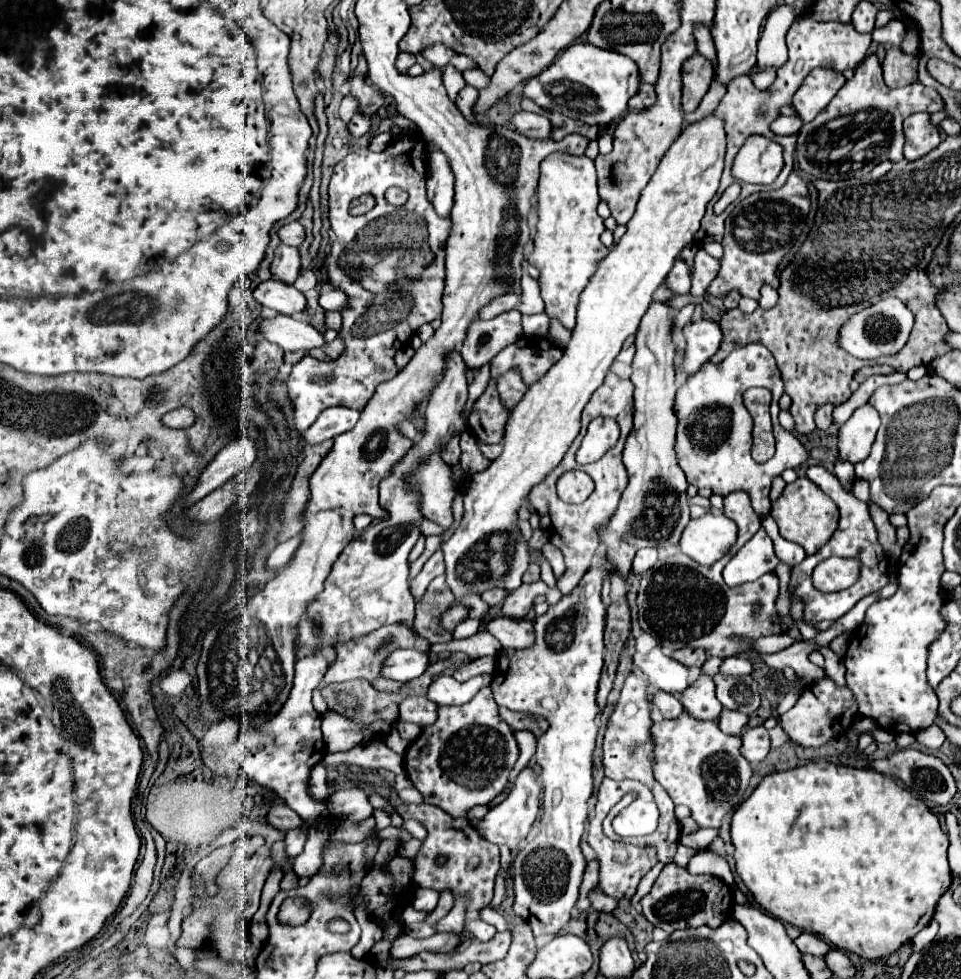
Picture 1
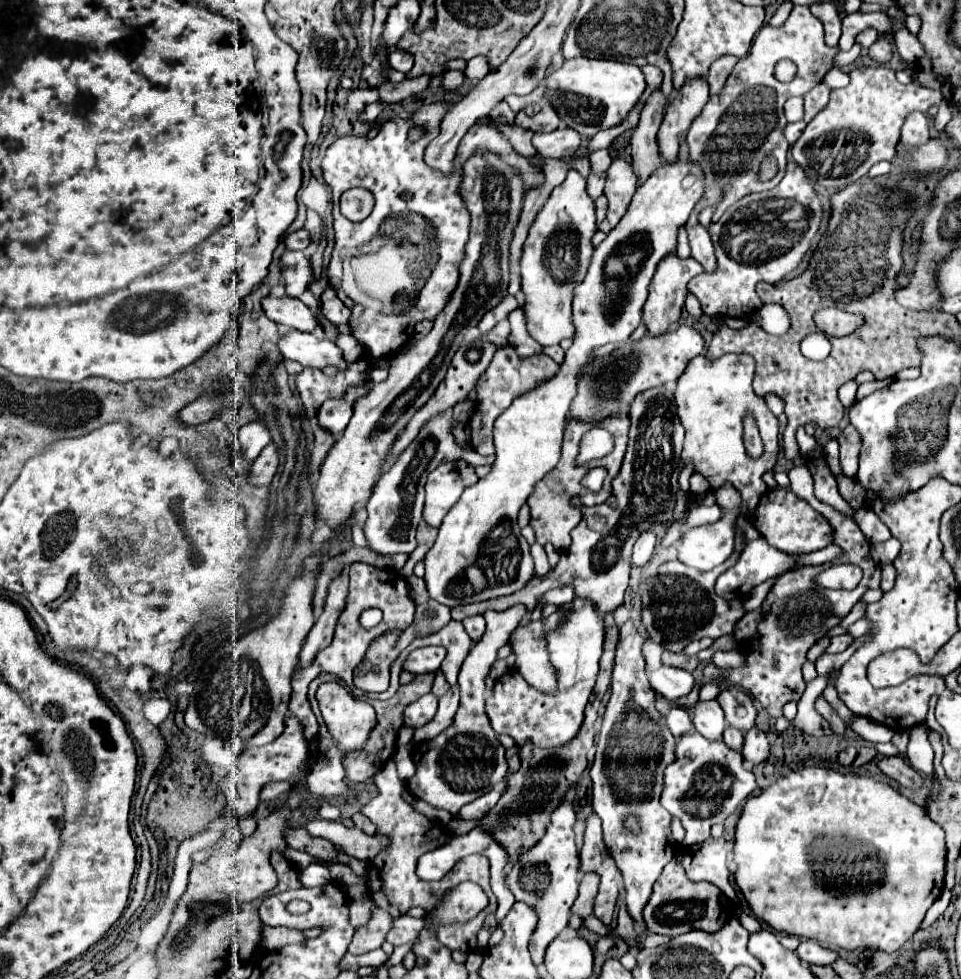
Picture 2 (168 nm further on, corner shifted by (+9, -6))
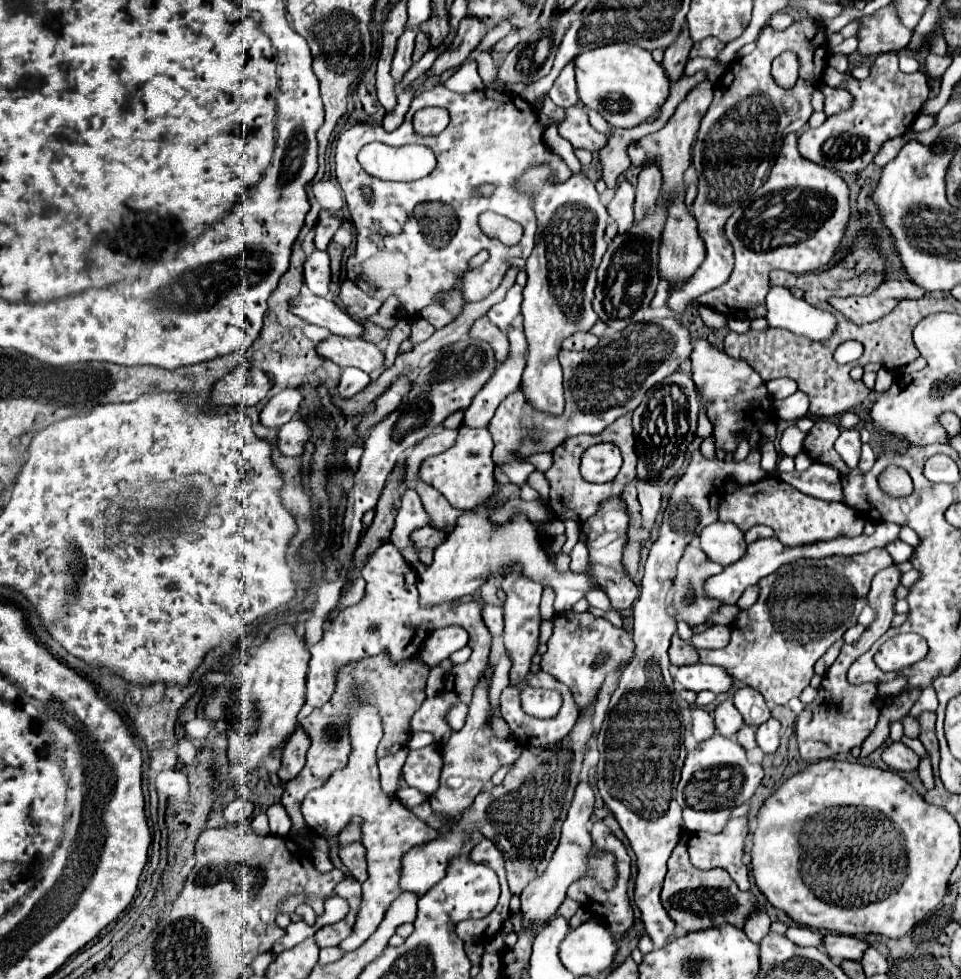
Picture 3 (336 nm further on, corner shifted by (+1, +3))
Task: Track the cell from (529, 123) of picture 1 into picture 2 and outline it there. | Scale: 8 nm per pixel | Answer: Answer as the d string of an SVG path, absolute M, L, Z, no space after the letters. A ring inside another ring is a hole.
M543 103L543 109L533 117L525 115L523 111L517 113L515 125L523 127L527 131L533 131L533 133L549 133L559 127L559 117L557 117L557 113L553 113L553 107L549 103Z

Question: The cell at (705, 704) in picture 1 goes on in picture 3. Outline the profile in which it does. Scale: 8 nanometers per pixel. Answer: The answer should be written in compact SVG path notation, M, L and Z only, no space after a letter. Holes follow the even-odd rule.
M725 700L723 704L717 706L715 726L717 726L719 734L725 736L725 738L735 738L735 734L745 726L743 716L739 714L739 710L733 706L731 700Z

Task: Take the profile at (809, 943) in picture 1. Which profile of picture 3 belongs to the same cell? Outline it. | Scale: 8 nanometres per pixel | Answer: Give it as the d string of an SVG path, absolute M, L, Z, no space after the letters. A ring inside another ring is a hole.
M827 934L823 946L835 960L861 960L869 948L869 942L845 934Z

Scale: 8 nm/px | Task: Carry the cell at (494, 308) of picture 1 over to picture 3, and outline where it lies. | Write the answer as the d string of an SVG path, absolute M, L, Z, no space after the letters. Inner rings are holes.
M515 284L513 288L509 288L505 300L499 302L499 304L495 304L495 306L487 312L489 320L491 320L497 328L507 330L507 328L511 326L513 318L521 312L521 300L523 300L523 288L521 288L519 284Z

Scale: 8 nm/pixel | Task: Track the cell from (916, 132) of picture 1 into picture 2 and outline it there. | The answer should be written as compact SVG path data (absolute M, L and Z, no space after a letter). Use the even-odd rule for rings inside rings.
M911 113L901 129L901 143L907 147L921 147L931 139L931 131L929 131L929 121L925 113Z

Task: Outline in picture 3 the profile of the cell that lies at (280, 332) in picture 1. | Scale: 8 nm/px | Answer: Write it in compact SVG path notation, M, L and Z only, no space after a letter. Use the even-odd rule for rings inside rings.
M329 336L317 346L317 352L341 368L355 366L367 374L383 368L385 362L385 352L371 342L365 342L363 338Z

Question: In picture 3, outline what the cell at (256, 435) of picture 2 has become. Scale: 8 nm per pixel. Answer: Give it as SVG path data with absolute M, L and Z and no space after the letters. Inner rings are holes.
M293 386L293 388L287 388L287 390L275 394L263 408L261 422L269 428L279 428L279 426L287 424L299 410L301 400L303 400L303 394L299 392L299 386Z

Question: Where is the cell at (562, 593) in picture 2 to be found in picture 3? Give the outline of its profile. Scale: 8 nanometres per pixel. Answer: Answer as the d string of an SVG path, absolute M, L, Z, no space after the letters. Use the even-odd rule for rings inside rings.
M597 590L597 592L589 592L589 596L585 596L585 600L595 606L595 608L601 608L601 610L613 610L607 594L603 590Z

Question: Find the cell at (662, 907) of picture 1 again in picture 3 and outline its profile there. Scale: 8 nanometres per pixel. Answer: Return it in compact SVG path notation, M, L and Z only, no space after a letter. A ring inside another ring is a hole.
M685 842L677 844L671 858L669 858L669 870L665 876L665 886L661 892L661 902L665 904L665 910L669 916L687 932L705 930L711 926L723 926L731 924L737 928L743 928L747 918L761 908L755 894L751 890L743 892L735 884L735 880L729 876L723 868L711 868L711 870L699 870L689 860L688 848Z

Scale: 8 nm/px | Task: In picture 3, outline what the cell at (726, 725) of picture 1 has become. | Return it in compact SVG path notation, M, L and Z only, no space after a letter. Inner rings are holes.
M743 726L741 732L737 734L737 742L739 742L745 750L753 750L753 748L757 746L757 744L755 744L755 732L753 732L753 728Z

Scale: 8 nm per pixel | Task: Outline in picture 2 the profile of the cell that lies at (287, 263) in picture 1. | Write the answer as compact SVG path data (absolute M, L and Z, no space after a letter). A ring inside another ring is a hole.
M285 251L281 255L281 275L285 279L285 293L299 297L311 283L309 259L301 251Z

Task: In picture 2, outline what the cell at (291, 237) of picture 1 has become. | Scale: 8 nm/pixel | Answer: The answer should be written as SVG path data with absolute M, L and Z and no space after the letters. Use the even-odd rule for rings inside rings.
M305 229L285 235L285 245L289 251L303 251L309 247L309 233Z

